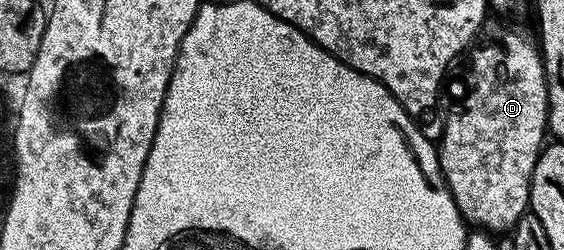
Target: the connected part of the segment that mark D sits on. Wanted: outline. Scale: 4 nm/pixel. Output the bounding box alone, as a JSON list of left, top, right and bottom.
[438,27,548,233]

